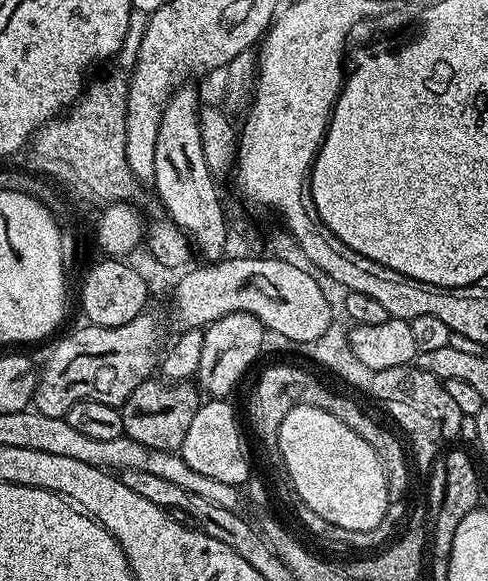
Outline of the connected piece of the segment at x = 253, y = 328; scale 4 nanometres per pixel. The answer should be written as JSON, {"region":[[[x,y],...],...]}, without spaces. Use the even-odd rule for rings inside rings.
{"region":[[[231,313],[219,317],[219,321],[208,324],[204,328],[203,353],[199,356],[199,369],[195,383],[206,396],[224,399],[232,396],[237,382],[249,371],[249,366],[257,359],[261,346],[265,343],[267,332],[264,325],[253,315],[247,313]]]}

